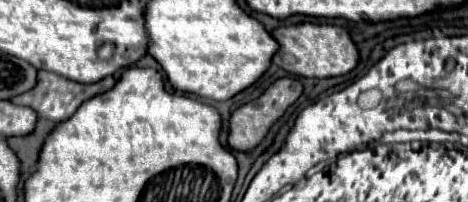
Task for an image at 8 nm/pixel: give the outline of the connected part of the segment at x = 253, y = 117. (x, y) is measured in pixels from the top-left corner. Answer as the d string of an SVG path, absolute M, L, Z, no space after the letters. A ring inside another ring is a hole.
M283 77L283 79L275 81L257 101L251 101L251 103L239 107L231 115L231 133L229 133L229 139L227 139L229 145L237 151L255 149L265 139L265 135L269 133L273 123L283 117L283 113L299 99L301 93L303 93L303 83L299 81L299 77L293 77L293 87L291 87L291 77Z

